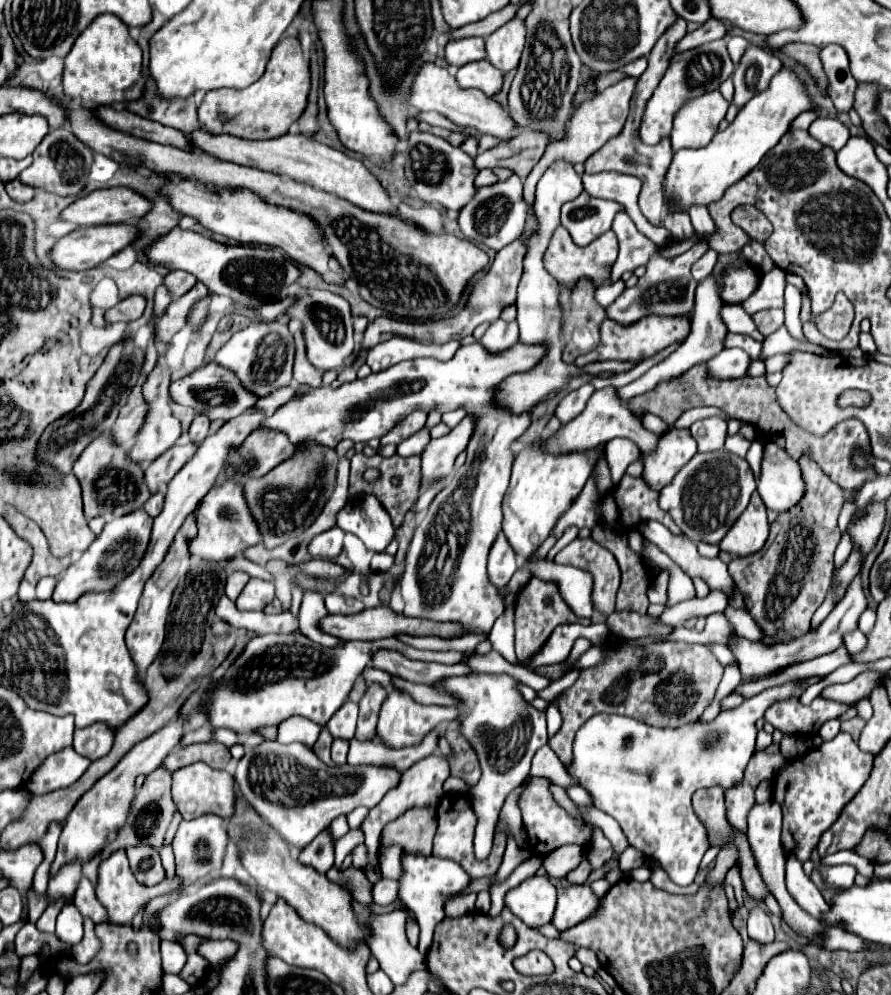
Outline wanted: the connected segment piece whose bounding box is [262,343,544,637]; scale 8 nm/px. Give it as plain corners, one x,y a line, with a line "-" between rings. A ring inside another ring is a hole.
480,343
464,345
446,363
436,359
412,359
364,379
344,383
338,389
308,389
302,395
292,397
272,417
264,419
264,429
288,435
294,447
320,443
334,449
342,439
360,443
382,437
416,409
430,413
436,407
440,413
446,413
464,407
476,417
476,431
466,449
466,463
436,495
410,541
404,575
400,579
406,617
460,623
462,633
458,637
464,637
472,633
488,633
494,621
504,613
504,599
486,573
486,557
496,535
502,531
500,503
508,489
510,469
514,463
510,443
528,429
530,415
512,415
494,407
492,393
502,379
512,373
532,369
542,355
544,347
538,345
526,347
516,343
498,355
490,355
-
362,405
370,405
370,409
362,411

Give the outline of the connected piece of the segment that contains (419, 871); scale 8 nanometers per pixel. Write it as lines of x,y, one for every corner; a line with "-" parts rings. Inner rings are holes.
402,853
402,877
398,879
398,899
404,901
404,905
416,915
416,921
420,923
420,945
418,951
426,955
428,945
432,941
432,931
436,923
440,923
444,913
444,903
450,901
454,895
458,895
462,889
466,889
472,879
470,875
454,861
440,859
434,855
420,855
420,853

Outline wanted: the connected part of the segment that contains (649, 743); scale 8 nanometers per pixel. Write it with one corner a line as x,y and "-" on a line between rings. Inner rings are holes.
820,677
788,681
780,687
766,689
746,699
736,709
720,711
718,717
710,723
696,721
676,729
654,727
622,715
598,713
592,719
588,719
582,725
582,729
576,733
574,757
572,763
568,765
568,775
588,791
594,807
612,815
620,823
630,847
642,851
650,859
656,859
676,885
690,885
696,877
704,853
710,847
708,831
692,809
692,795
700,787
720,785
724,791
728,791
730,787
738,785
740,779
744,777
744,769
750,761
750,755
754,753
756,721
764,717
764,711
778,699
778,695
782,695
782,699
788,699
792,695
802,695
804,689
816,681
820,681

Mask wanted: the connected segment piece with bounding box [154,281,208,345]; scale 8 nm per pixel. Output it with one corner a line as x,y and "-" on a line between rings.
198,281
188,293
184,293
176,301
172,301
168,305
168,309
164,311
164,315
156,321
154,341
168,345
172,341
172,337
186,325
188,311
192,309
192,303
196,303
196,299
202,299
204,295
208,295
208,289
204,287
204,283

